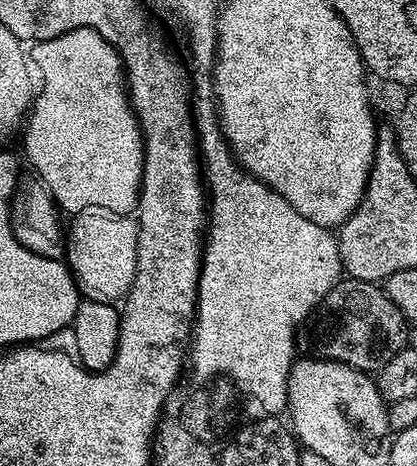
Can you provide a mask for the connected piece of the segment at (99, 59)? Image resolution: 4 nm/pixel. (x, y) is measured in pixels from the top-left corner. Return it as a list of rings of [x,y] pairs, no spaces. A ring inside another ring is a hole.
[[[80,27],[79,29],[68,31],[64,35],[56,35],[56,39],[33,42],[29,46],[28,52],[36,63],[36,67],[40,67],[40,75],[42,76],[42,86],[24,121],[24,130],[26,129],[26,157],[30,160],[31,167],[38,172],[34,172],[37,180],[46,186],[59,210],[64,210],[66,207],[78,209],[79,206],[84,205],[107,205],[112,209],[126,209],[130,202],[134,201],[144,143],[142,142],[142,129],[138,126],[138,117],[136,114],[130,116],[130,111],[126,108],[125,94],[128,90],[126,87],[126,74],[122,68],[122,56],[119,55],[118,50],[114,48],[112,43],[108,43],[108,39],[104,39],[96,30],[89,29],[89,27]]]

